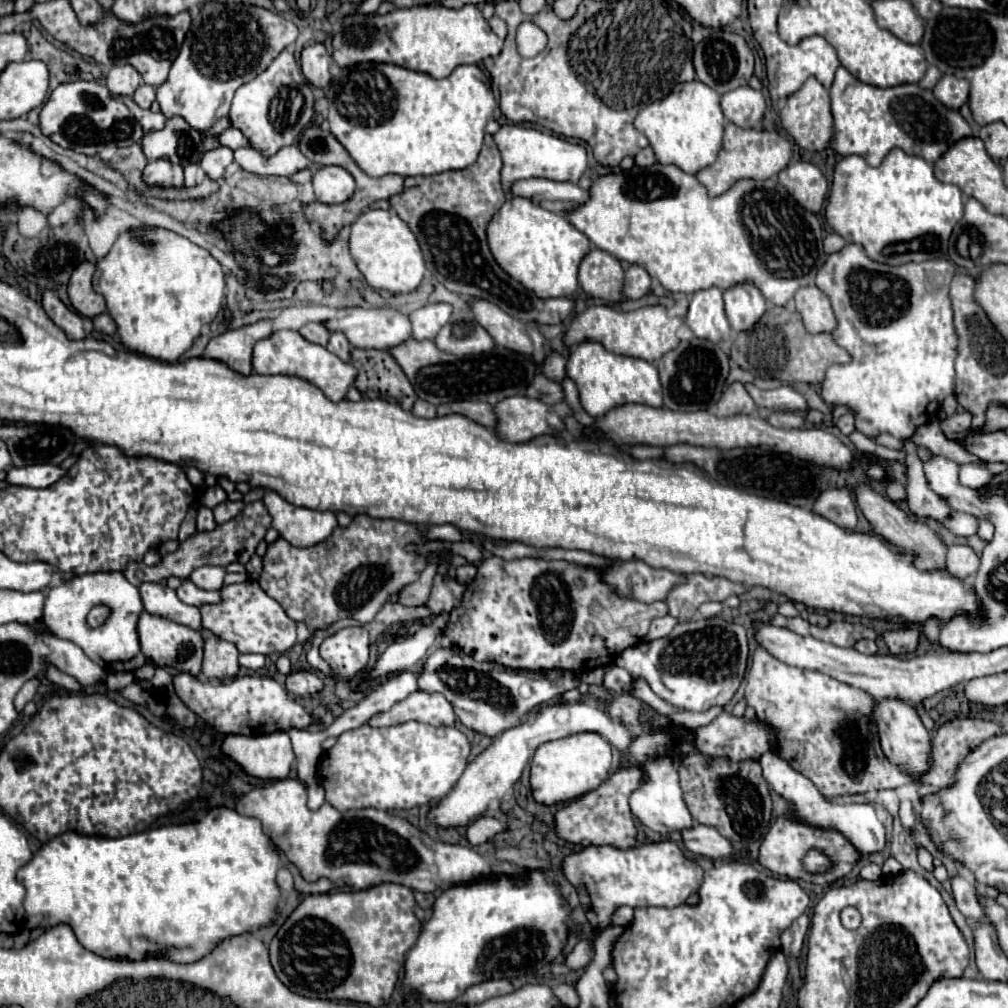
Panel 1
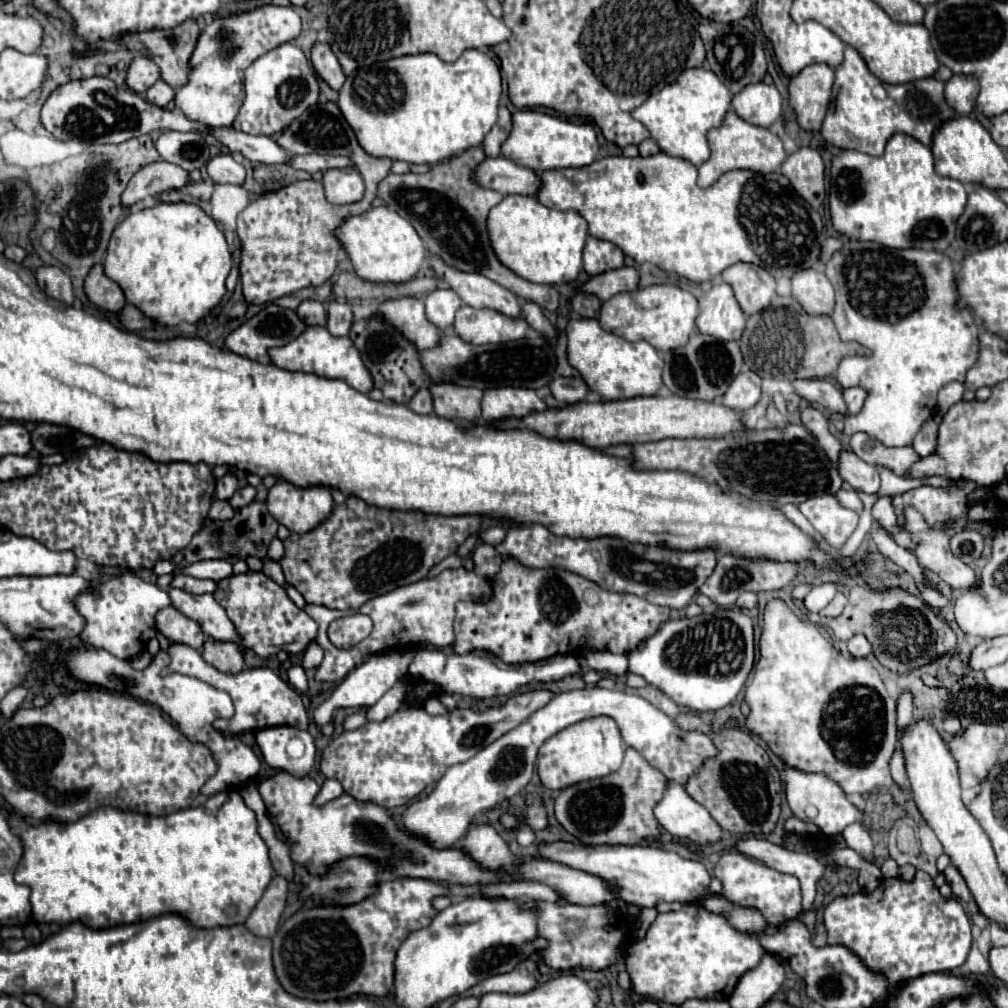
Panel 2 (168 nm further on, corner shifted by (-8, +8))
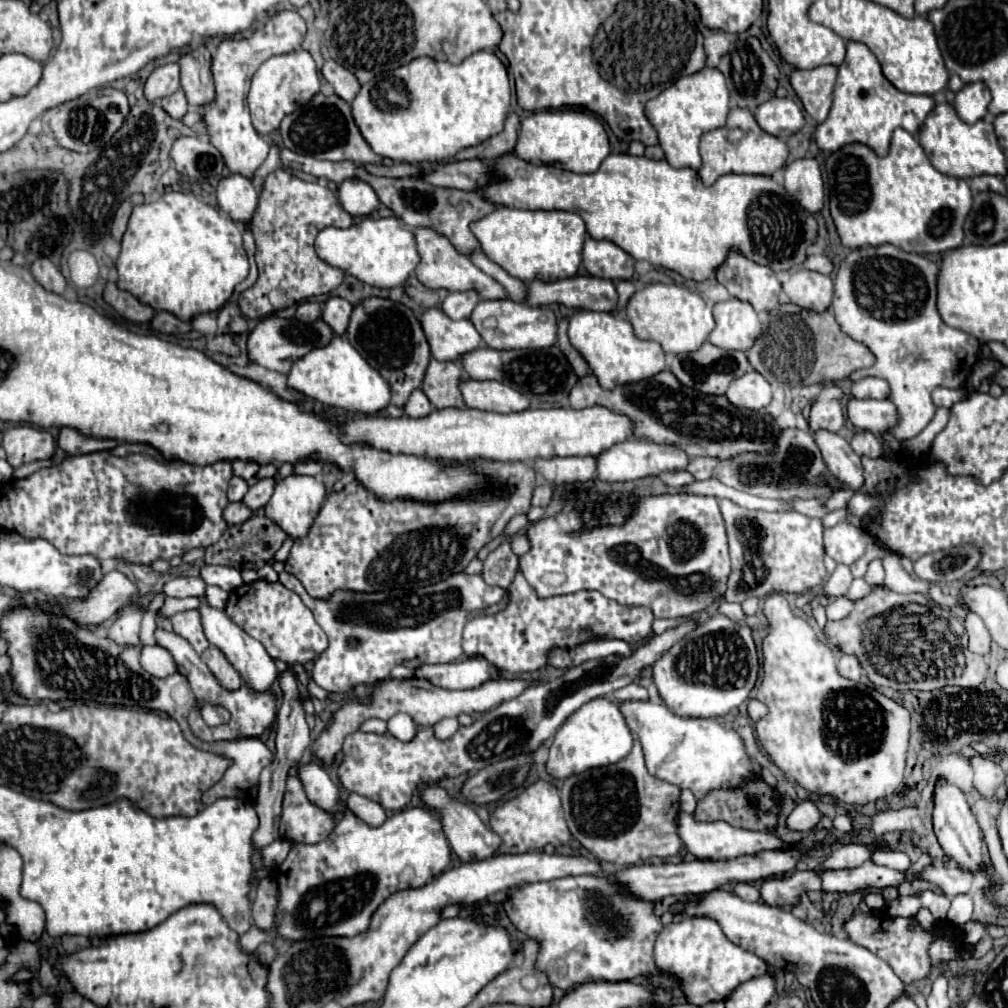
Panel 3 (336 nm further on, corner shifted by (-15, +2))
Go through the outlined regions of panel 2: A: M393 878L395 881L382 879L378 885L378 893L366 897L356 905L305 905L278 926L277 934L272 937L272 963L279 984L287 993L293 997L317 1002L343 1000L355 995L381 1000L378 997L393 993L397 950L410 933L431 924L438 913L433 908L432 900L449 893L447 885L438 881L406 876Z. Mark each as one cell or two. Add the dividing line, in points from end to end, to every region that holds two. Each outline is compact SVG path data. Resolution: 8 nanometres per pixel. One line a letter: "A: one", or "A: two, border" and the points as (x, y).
A: one

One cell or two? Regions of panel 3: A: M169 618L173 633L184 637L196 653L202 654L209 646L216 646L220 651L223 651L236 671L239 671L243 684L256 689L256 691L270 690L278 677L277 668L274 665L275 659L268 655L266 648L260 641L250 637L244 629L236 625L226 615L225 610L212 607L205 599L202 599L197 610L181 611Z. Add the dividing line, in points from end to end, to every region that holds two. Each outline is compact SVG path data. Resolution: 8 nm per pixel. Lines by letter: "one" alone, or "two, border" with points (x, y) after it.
A: two, border (198, 610), (201, 627), (210, 645)

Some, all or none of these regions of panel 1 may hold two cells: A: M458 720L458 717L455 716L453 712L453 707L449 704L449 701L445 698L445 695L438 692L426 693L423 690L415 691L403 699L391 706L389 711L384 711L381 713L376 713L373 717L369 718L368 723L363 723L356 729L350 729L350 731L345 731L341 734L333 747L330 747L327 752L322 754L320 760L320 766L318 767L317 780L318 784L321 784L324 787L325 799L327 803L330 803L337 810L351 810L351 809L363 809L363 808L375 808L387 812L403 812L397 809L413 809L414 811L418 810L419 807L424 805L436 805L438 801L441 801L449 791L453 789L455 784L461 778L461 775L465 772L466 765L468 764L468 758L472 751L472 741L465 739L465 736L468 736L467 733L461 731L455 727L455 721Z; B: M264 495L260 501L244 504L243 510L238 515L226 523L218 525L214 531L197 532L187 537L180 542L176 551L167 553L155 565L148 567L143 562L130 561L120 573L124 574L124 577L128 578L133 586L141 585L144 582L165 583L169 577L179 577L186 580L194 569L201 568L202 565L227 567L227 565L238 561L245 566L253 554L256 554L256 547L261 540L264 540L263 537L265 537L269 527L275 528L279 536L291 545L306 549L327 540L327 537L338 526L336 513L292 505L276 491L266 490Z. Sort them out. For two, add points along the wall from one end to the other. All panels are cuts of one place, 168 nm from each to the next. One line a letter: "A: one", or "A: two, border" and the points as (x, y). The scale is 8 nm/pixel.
A: two, border (367, 724), (380, 727), (416, 720), (434, 726), (454, 726)
B: two, border (262, 499), (264, 507), (271, 517), (272, 526)

